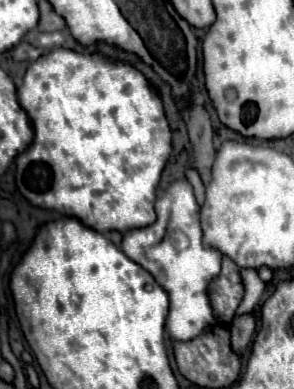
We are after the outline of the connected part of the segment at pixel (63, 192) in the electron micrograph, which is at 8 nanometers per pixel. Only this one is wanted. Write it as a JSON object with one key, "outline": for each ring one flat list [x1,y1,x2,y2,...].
{"outline":[[54,48,28,66,24,84,18,88,18,102,34,128,32,146,16,158,18,188,30,204,74,216,98,232,128,232,156,220,156,186,172,154,172,132,160,94,140,70,100,54]]}

